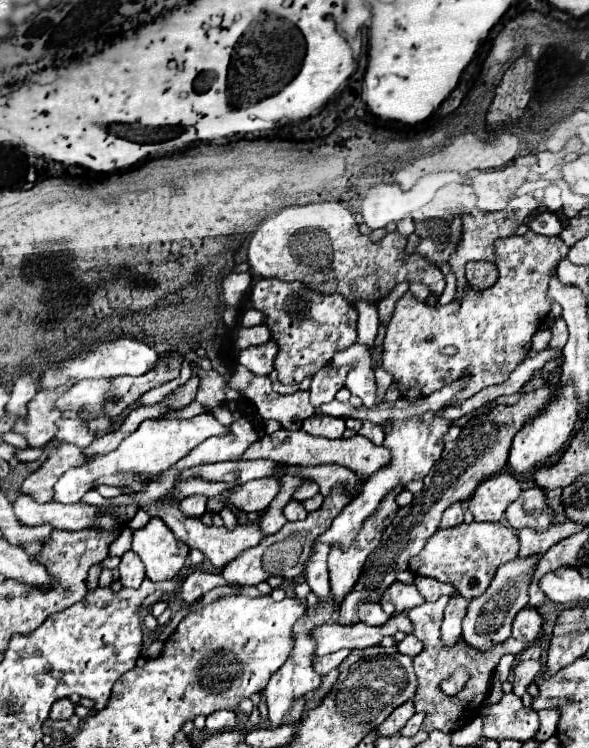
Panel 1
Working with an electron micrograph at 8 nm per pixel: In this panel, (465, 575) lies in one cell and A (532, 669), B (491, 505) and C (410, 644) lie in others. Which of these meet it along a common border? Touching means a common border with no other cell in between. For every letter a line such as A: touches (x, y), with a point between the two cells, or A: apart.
A: apart
B: touches (486, 521)
C: apart

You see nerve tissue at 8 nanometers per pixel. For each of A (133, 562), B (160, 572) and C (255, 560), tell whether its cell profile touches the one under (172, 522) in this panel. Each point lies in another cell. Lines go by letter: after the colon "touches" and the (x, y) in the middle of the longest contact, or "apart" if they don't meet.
A: apart
B: touches (171, 531)
C: touches (244, 551)

